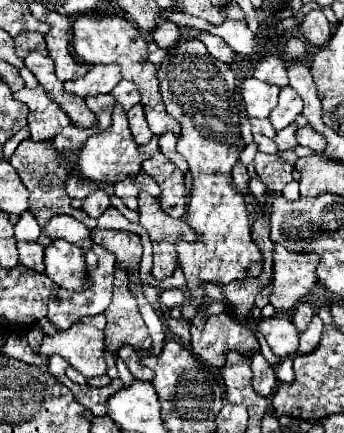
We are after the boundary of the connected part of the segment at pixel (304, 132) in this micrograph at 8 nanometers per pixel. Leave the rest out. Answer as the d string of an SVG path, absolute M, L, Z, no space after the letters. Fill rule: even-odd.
M305 125L305 127L301 127L297 131L297 141L299 141L299 145L311 147L315 153L323 153L325 151L325 145L327 145L325 137L321 133L317 133L315 129L311 129L309 125Z

